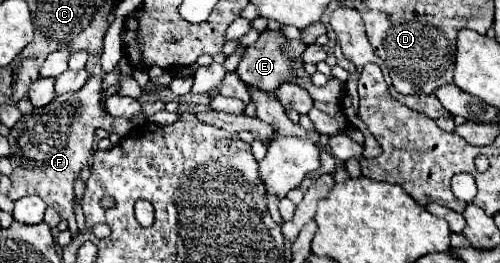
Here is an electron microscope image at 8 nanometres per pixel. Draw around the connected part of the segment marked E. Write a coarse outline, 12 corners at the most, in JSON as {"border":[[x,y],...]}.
{"border":[[262,31],[236,73],[246,85],[274,93],[296,83],[302,57],[288,57],[284,33]]}

